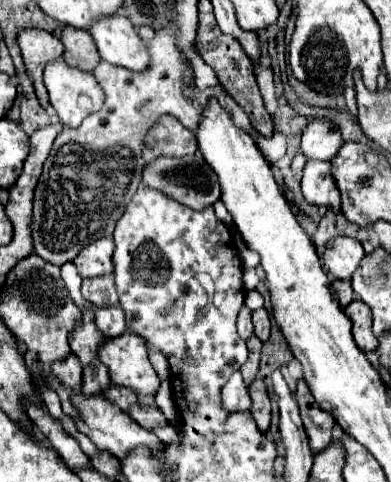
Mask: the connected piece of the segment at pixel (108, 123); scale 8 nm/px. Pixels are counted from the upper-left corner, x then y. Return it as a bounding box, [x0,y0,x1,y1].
[32,23,200,265]

